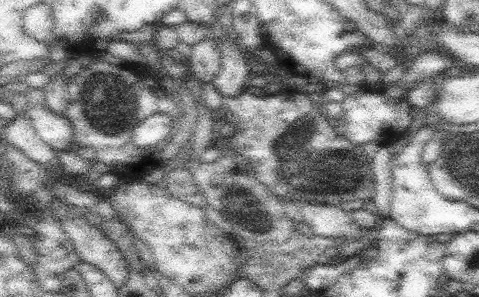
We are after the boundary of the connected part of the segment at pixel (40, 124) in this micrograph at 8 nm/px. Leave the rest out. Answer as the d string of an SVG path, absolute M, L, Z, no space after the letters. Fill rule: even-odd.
M41 88L28 89L23 95L26 100L25 114L31 119L33 128L41 140L55 150L67 150L74 147L75 129L66 114L59 116L45 106L45 94Z

